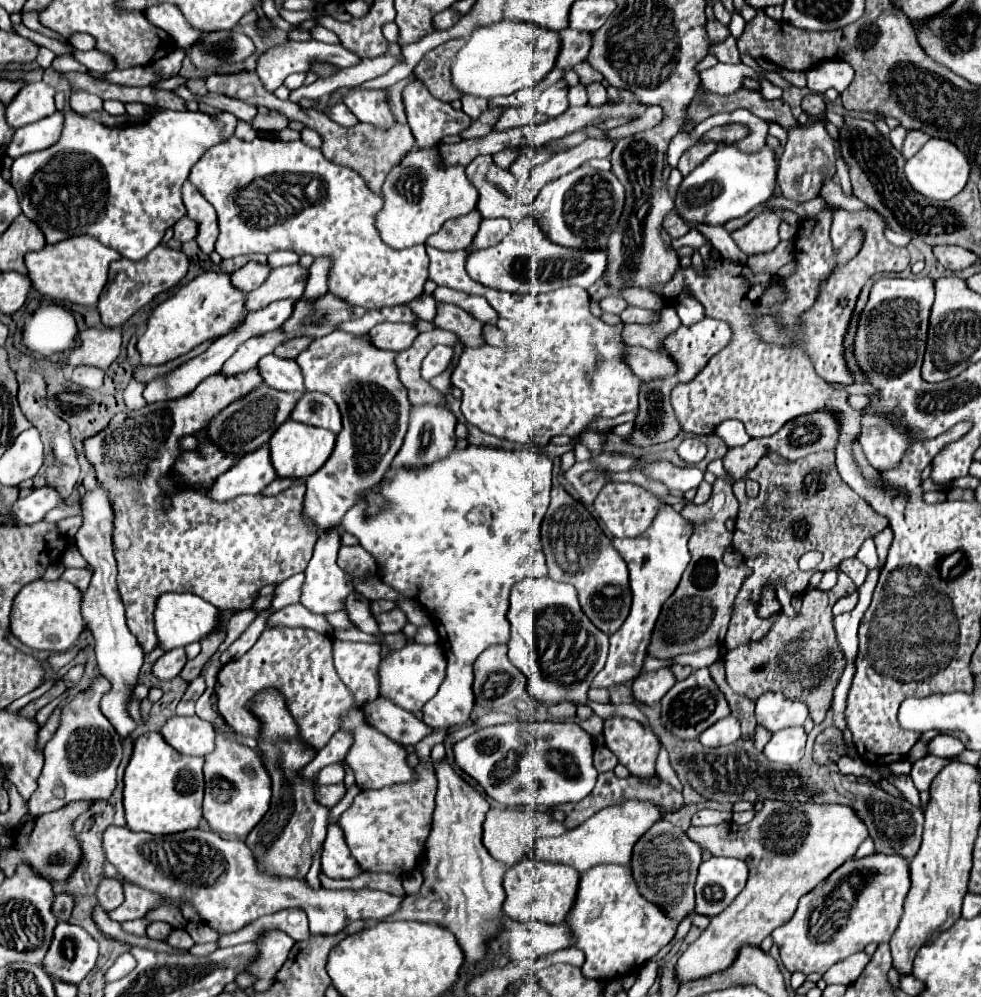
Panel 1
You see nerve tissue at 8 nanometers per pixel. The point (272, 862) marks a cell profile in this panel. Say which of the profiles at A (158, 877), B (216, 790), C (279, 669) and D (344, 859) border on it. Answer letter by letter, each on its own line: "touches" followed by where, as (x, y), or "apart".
A: touches (265, 869)
B: touches (271, 793)
C: touches (286, 711)
D: touches (325, 837)

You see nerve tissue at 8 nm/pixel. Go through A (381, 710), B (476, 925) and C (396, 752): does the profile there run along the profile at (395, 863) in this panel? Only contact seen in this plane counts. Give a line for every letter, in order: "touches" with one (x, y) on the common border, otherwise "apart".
A: touches (425, 736)
B: touches (432, 812)
C: touches (394, 784)

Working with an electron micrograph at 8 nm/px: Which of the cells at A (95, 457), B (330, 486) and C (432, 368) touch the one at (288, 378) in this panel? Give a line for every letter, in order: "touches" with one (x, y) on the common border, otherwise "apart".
A: touches (260, 373)
B: touches (301, 374)
C: apart

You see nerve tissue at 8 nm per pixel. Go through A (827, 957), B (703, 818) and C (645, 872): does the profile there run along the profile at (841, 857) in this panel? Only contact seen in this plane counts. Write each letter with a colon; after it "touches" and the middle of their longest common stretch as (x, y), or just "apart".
A: touches (810, 892)
B: touches (711, 824)
C: touches (693, 841)

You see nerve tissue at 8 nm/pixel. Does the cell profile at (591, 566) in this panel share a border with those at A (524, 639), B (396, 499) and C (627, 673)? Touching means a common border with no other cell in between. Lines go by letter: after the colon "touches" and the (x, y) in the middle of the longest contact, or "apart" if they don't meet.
A: touches (579, 604)
B: touches (540, 532)
C: touches (628, 583)

